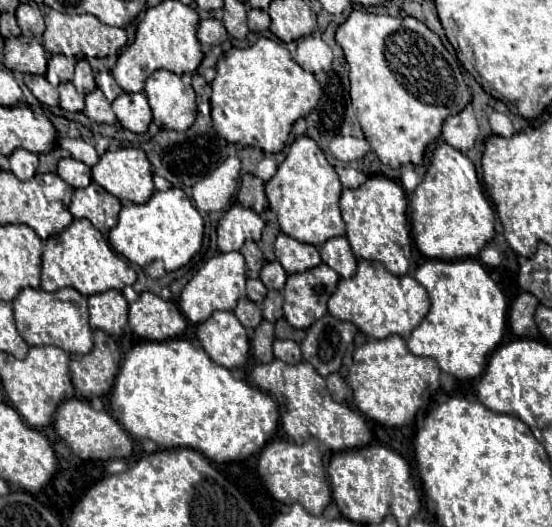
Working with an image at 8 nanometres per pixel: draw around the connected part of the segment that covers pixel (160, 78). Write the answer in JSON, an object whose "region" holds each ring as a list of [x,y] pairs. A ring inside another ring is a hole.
{"region":[[[155,70],[145,82],[145,94],[153,110],[153,118],[167,130],[183,132],[195,122],[195,92],[169,70]]]}

